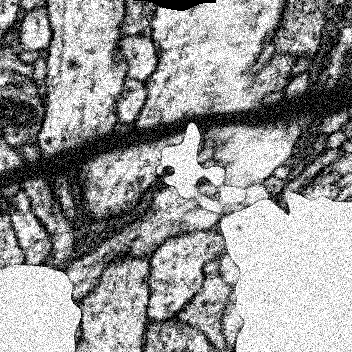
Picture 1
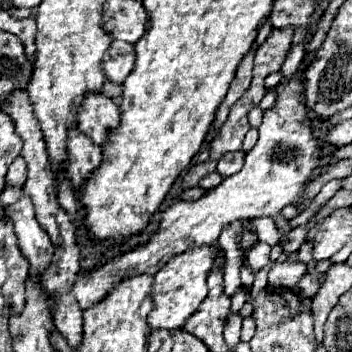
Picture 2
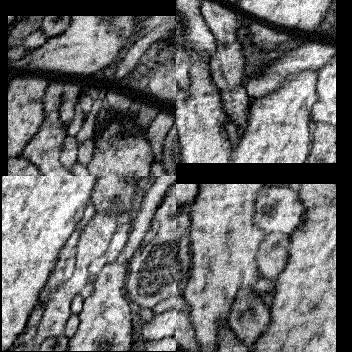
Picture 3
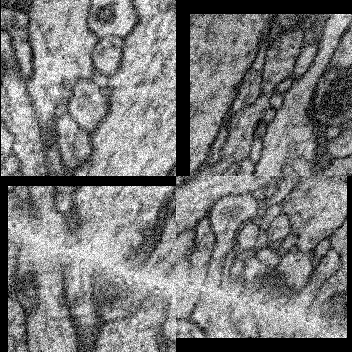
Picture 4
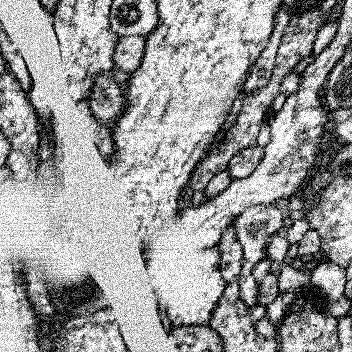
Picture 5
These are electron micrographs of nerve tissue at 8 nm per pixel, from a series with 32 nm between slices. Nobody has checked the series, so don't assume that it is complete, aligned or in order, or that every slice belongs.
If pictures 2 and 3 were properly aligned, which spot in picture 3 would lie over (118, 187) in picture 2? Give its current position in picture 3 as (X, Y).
(272, 12)

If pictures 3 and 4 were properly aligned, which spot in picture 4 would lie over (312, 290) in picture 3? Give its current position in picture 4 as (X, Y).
(150, 85)

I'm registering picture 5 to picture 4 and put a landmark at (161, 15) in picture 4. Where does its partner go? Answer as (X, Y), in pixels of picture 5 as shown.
(184, 14)

